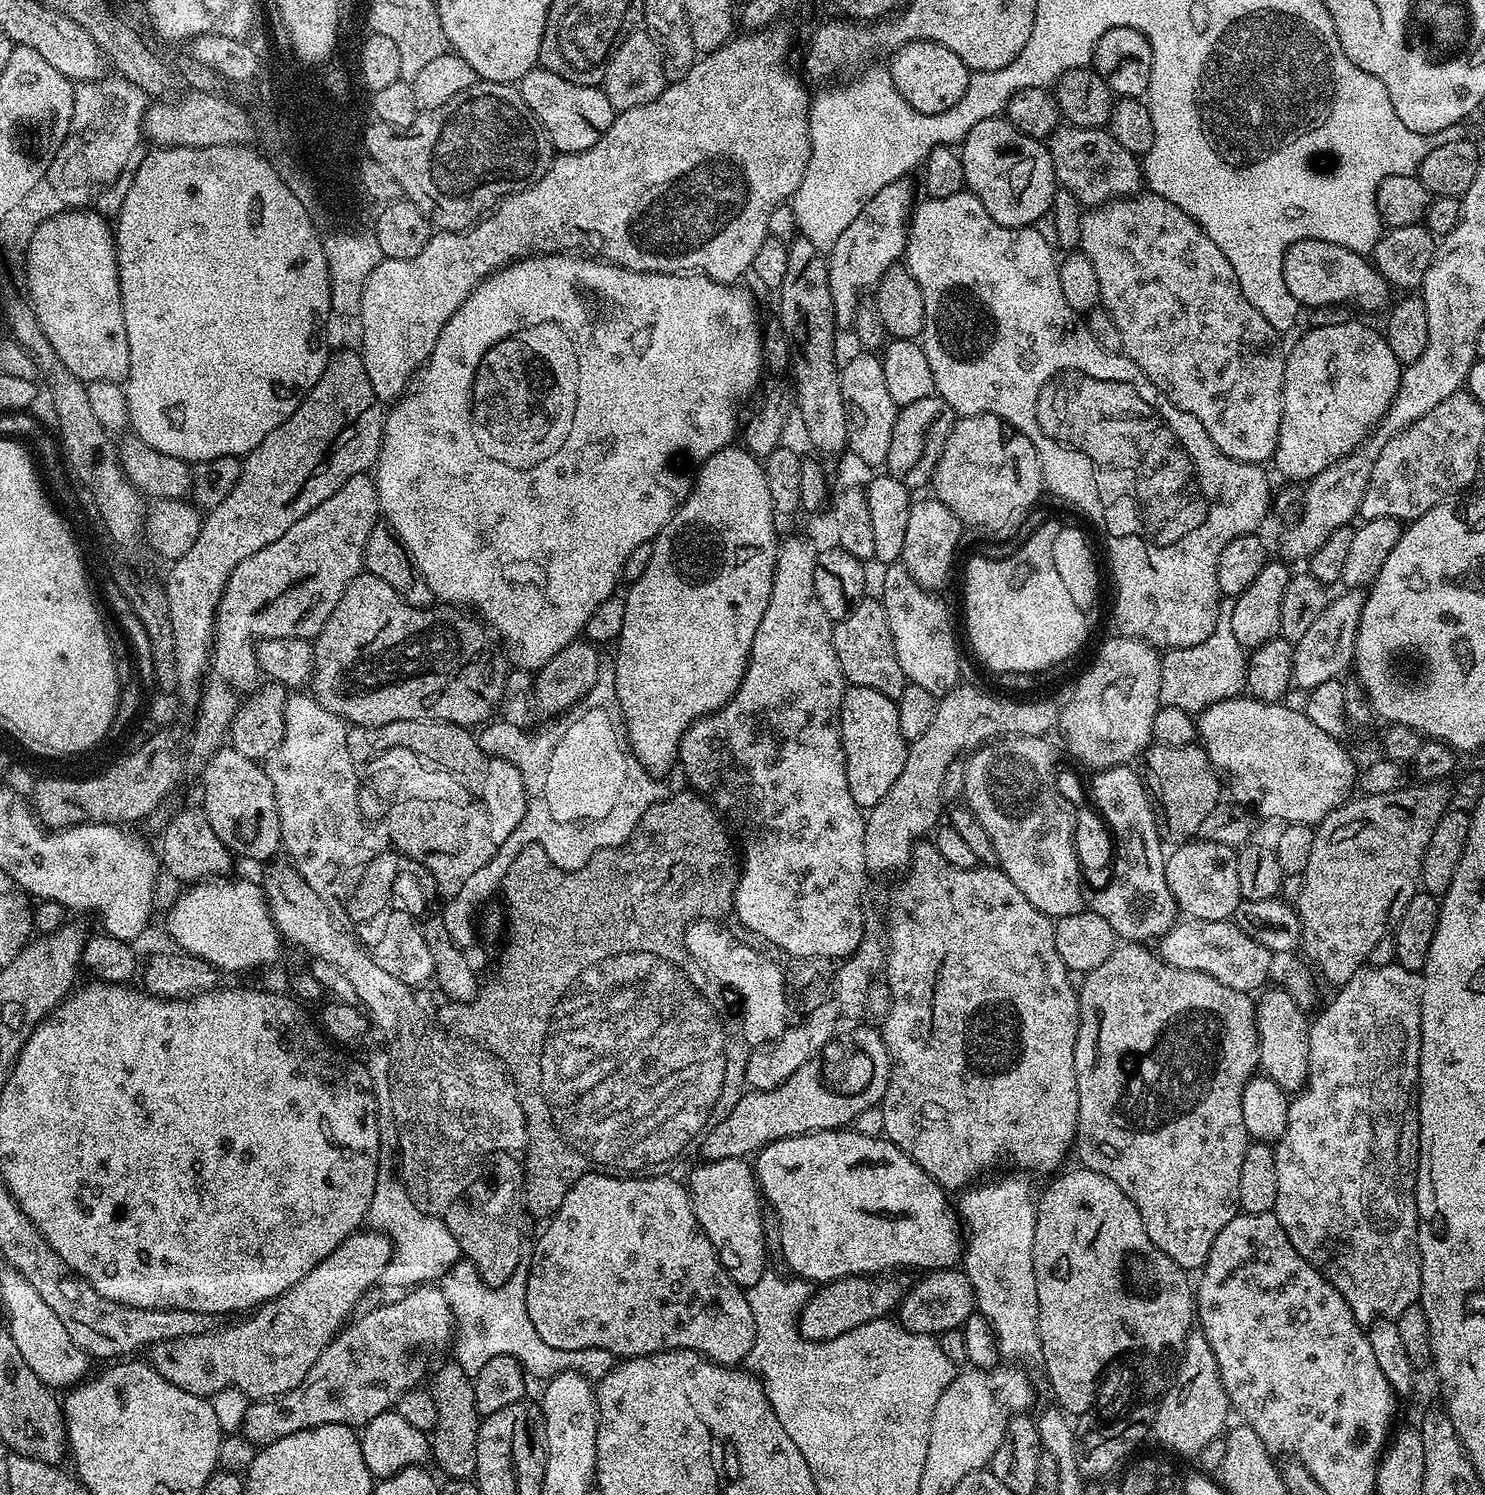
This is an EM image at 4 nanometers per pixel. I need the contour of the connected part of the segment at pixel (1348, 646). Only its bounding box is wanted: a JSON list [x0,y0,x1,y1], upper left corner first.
[1292,589,1365,691]

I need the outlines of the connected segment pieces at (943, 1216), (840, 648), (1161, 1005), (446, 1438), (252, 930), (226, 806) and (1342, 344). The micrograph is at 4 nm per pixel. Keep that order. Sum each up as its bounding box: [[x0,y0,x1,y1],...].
[[754,1130,962,1286],[832,599,906,698],[1074,942,1260,1270],[430,1362,481,1479],[168,878,282,973],[202,746,282,860],[1274,324,1402,481]]

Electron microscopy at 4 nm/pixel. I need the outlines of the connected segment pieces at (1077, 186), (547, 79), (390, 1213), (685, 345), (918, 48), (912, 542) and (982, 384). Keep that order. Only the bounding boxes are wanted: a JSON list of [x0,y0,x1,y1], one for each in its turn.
[[1047,126,1142,209],[518,66,614,154],[366,1166,462,1290],[374,254,766,670],[886,40,970,114],[902,499,962,590],[902,190,1270,650]]

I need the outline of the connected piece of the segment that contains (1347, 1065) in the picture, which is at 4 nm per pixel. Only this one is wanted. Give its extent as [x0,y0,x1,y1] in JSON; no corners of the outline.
[1274,963,1424,1326]

